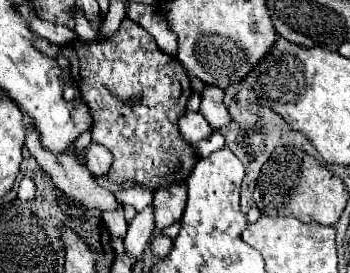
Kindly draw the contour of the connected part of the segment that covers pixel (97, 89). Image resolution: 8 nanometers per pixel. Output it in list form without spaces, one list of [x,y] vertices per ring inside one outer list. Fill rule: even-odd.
[[[124,18],[118,32],[102,42],[74,40],[66,46],[54,46],[36,38],[34,44],[48,56],[62,52],[70,60],[72,80],[94,118],[91,141],[106,146],[114,156],[108,180],[116,184],[134,180],[134,184],[144,184],[156,192],[190,176],[198,156],[178,130],[178,118],[186,110],[188,94],[192,94],[190,78],[174,56],[160,52],[140,24]],[[136,94],[142,96],[142,102],[130,106],[128,100]]]

